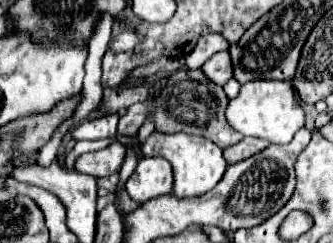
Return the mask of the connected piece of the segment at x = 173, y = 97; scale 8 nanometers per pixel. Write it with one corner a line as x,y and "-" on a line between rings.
181,68
181,70
177,70
175,74
169,76
165,88
161,88
155,98
149,98
147,102
139,102
139,104
133,104
133,106
127,108
127,112
119,120
117,136
121,140
133,140
137,130
147,120
153,120
157,132
165,132
165,134
173,134
173,132
197,134
197,136
203,136
203,138
211,140
219,148
227,148
227,146
237,144
243,138
225,120
227,102
229,102
229,98
225,96
223,88
213,84
211,80
207,80
207,76
201,70

